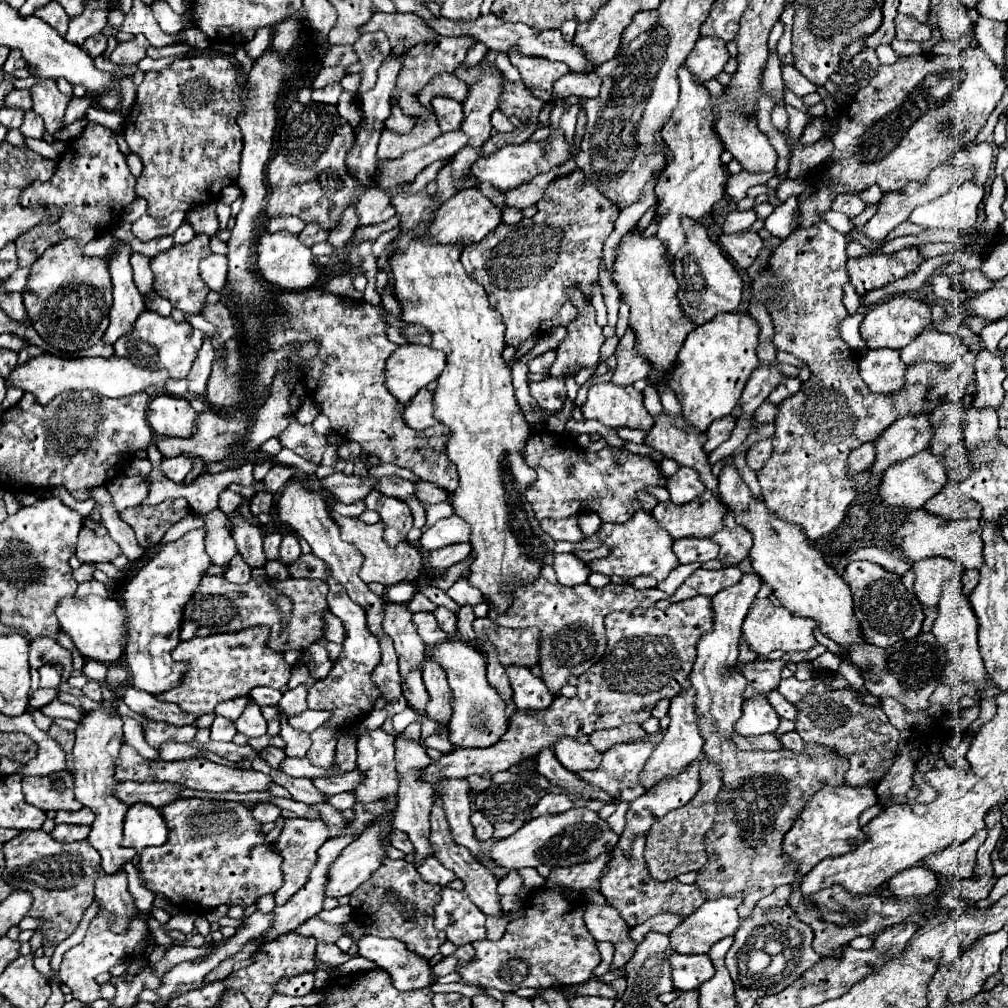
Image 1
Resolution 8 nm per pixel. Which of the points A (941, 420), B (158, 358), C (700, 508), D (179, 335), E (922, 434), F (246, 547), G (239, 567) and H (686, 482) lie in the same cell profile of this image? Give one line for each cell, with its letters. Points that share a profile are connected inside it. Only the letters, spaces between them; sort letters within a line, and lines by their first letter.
A
B D
C
E
F
G
H

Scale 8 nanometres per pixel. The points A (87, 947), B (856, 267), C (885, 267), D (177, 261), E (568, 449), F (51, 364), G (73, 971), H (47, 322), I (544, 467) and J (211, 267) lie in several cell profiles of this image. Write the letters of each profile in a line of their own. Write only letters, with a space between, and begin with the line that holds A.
A G
B C
D
E I
F
H
J

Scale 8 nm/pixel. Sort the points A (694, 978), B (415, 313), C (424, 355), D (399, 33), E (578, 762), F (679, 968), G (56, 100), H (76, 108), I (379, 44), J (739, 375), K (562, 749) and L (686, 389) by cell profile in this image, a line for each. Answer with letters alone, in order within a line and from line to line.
A F
B
C
D
E K
G
H
I
J L

